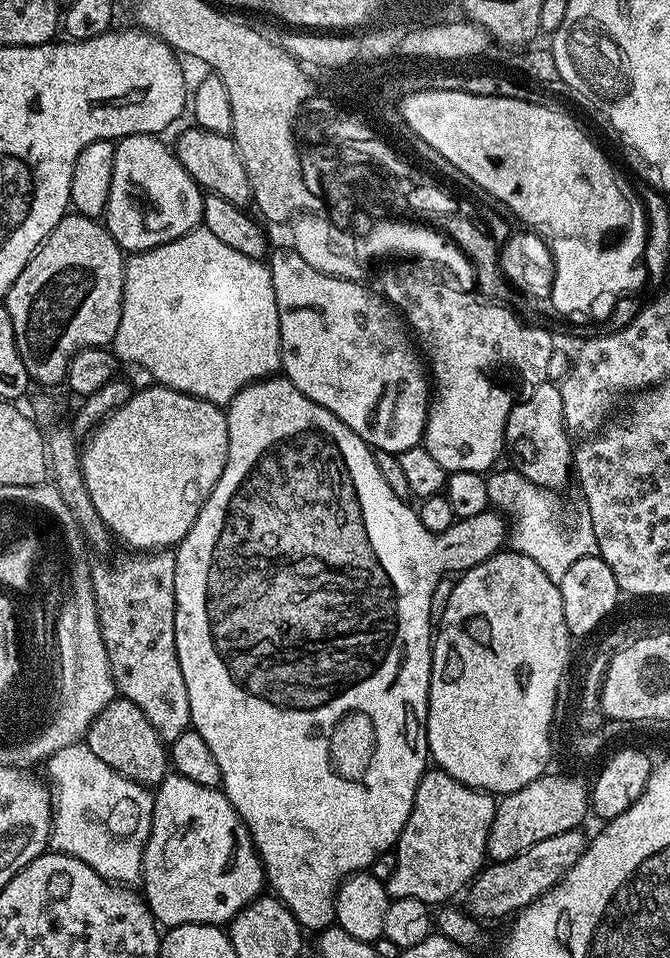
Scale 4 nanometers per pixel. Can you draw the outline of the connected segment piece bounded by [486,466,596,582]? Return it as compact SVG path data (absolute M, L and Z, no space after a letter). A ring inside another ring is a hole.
M507 466L501 472L492 470L487 473L486 494L488 503L499 510L510 525L510 544L515 551L526 558L538 562L546 578L559 582L578 562L578 558L589 555L595 549L596 539L590 526L590 518L583 511L568 512L552 505L553 493L546 488L538 488L515 467Z

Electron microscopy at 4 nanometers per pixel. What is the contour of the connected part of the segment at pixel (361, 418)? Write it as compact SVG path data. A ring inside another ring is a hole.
M285 246L285 248L280 248L275 252L276 249L267 257L266 266L270 270L270 278L274 282L274 298L278 302L280 367L283 375L294 386L298 386L298 390L302 390L302 394L306 394L306 398L318 402L318 406L330 410L330 414L334 414L346 426L350 426L350 430L354 430L354 434L358 434L363 438L369 448L376 452L394 452L398 454L402 450L417 447L424 439L424 427L428 421L430 373L400 313L384 299L379 291L371 292L363 283L346 281L340 276L327 276L320 273L313 266L310 266L300 254L296 253L291 246Z

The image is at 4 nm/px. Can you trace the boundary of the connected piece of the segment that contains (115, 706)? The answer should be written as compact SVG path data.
M117 698L110 701L88 727L86 743L97 758L106 762L106 766L139 784L155 786L169 775L170 752L165 741L161 740L154 726L150 726L146 714L142 714L142 710L138 710L138 706L129 700Z

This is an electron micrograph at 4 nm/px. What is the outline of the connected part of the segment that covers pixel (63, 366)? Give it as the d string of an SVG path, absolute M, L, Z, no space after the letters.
M72 210L50 230L6 297L29 381L63 385L70 362L84 348L111 345L122 314L125 263L125 253L99 219Z

